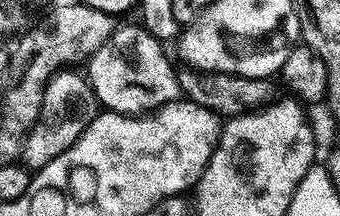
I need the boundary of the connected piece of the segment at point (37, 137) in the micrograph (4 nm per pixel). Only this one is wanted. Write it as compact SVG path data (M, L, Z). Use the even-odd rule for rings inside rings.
M70 67L63 68L54 74L46 85L42 96L40 113L26 140L22 143L21 160L31 170L38 171L56 155L68 151L80 139L80 135L88 125L94 122L100 112L98 98L94 96L94 89L81 72L73 73Z

